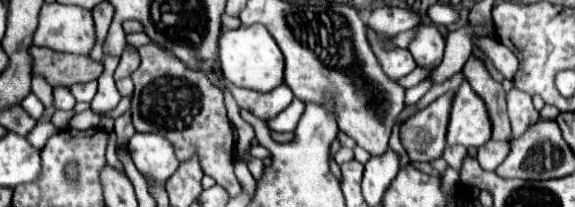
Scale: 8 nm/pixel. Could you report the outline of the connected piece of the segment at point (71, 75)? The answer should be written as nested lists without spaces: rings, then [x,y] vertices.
[[[31,46],[29,54],[33,58],[33,76],[43,76],[53,88],[97,80],[103,72],[103,64],[91,62],[89,56],[57,56],[57,52],[37,46]]]

